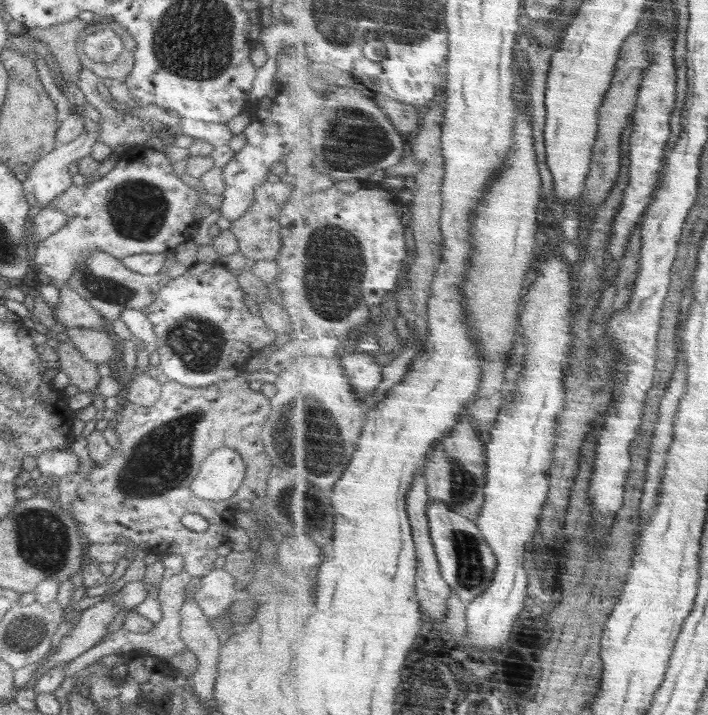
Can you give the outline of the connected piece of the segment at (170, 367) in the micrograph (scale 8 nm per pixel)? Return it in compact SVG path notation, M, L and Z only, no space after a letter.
M218 262L216 263L196 263L193 267L190 267L184 274L177 276L176 278L169 278L162 281L162 285L158 294L155 296L155 299L152 301L152 304L149 304L147 307L144 307L141 312L148 317L148 321L152 324L154 328L154 334L156 334L156 345L158 345L158 354L160 355L160 364L159 364L159 373L164 375L167 380L178 382L184 386L192 388L202 388L204 386L212 386L216 382L222 380L231 380L234 379L249 363L249 360L256 358L258 352L262 350L269 349L269 346L272 344L280 343L280 339L277 334L272 332L266 324L259 318L259 315L256 311L251 311L244 304L243 299L244 292L239 286L238 274L227 270L225 267L220 266Z

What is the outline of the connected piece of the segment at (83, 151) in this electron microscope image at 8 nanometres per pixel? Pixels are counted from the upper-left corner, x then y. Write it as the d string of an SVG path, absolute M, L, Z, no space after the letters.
M87 120L84 130L72 142L56 146L54 150L37 160L23 183L29 191L33 192L39 206L47 206L49 202L58 198L60 194L74 184L72 176L68 172L68 166L92 152L92 147L97 141L97 134L99 134L98 123Z

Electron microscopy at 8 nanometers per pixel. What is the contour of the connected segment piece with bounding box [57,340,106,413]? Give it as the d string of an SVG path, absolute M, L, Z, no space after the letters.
M70 340L60 342L57 350L61 366L60 370L67 374L68 380L80 392L86 392L86 394L90 394L94 398L92 404L99 413L104 411L106 399L96 395L96 390L98 390L98 384L101 380L97 366L85 360L84 356L81 356Z

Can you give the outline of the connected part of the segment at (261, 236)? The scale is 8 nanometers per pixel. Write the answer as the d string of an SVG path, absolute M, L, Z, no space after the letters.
M282 172L266 180L255 191L255 199L248 210L231 222L232 234L237 238L239 252L254 260L275 260L281 251L280 223L278 220L282 207L295 189L295 172Z

